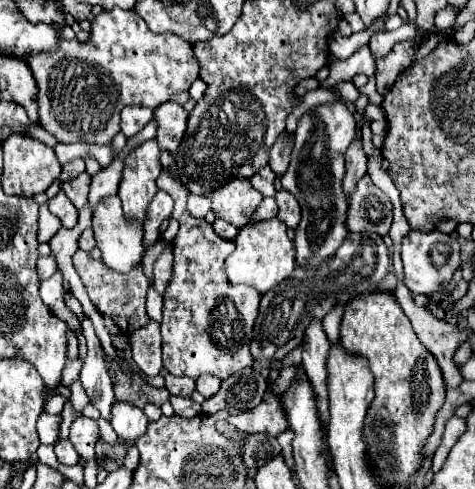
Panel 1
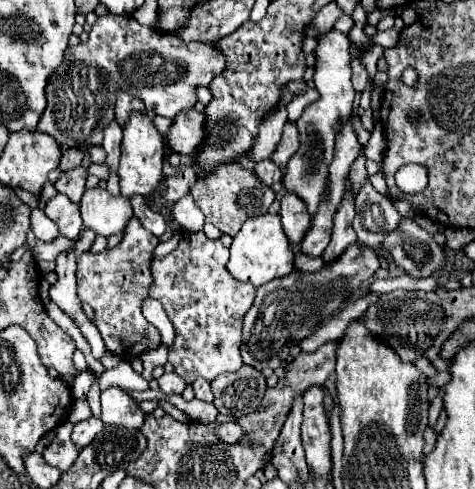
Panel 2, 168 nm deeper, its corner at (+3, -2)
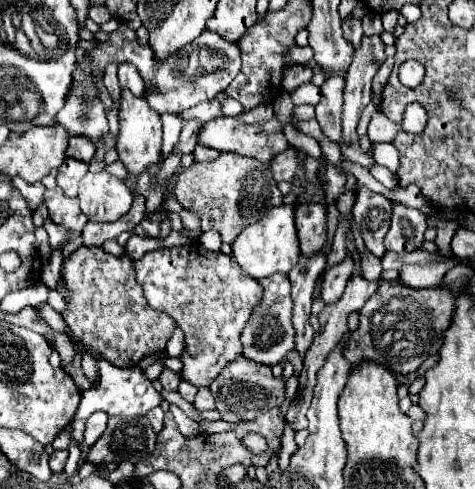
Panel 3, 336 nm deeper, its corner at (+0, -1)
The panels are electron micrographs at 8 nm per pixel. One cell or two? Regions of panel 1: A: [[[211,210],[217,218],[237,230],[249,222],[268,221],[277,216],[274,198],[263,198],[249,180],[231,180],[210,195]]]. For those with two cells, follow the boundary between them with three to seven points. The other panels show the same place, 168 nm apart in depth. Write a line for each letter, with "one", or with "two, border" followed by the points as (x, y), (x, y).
A: two, border (263, 198), (252, 212), (250, 221)

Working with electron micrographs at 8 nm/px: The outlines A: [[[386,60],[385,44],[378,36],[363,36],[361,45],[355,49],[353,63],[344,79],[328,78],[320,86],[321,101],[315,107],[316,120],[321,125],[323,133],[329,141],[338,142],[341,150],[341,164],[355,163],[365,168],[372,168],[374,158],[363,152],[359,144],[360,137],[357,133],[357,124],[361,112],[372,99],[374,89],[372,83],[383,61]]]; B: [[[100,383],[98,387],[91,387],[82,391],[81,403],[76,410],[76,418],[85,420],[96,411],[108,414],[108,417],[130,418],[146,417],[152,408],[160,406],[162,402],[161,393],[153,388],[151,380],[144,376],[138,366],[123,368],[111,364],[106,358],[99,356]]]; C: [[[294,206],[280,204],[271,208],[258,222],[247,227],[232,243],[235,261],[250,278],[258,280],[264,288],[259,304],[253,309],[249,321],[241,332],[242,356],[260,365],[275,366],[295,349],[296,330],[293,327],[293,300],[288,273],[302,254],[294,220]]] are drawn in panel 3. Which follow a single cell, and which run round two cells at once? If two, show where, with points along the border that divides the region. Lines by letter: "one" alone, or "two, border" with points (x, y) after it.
A: two, border (344, 78), (341, 110), (339, 142)
B: one
C: two, border (287, 274), (275, 272), (258, 280)

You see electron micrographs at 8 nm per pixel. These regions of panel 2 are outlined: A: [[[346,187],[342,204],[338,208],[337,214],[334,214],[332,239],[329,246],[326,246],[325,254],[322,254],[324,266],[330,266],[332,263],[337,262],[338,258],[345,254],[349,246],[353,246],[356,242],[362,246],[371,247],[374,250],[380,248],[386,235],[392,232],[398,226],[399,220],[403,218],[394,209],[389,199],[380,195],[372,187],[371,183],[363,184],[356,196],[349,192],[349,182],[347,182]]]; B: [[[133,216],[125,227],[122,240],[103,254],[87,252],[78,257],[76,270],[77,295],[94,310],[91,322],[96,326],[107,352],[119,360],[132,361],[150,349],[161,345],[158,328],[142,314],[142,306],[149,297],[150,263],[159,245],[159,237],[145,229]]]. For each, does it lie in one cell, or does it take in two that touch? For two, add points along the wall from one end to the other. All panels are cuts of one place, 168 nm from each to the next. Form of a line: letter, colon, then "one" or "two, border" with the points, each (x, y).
A: two, border (355, 196), (352, 201), (354, 207), (352, 228), (357, 241)
B: one

